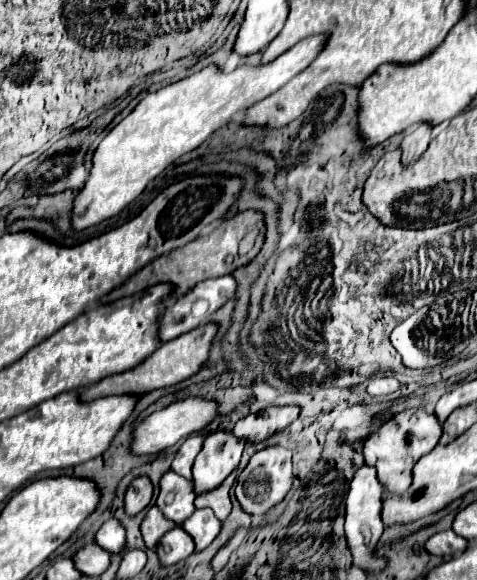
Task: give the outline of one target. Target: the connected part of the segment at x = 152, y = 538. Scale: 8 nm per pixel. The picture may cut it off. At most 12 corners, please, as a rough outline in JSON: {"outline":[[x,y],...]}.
{"outline":[[152,506],[140,526],[146,548],[176,526]]}

